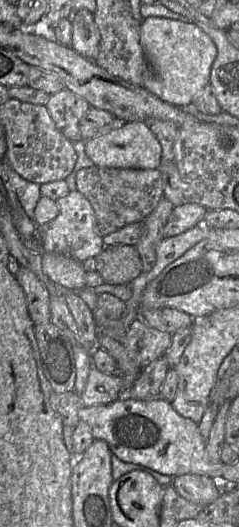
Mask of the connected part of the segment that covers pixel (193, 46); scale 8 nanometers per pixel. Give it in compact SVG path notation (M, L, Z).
M147 17L140 23L140 43L147 65L144 86L159 99L174 106L190 104L209 84L217 48L197 25L163 17Z

